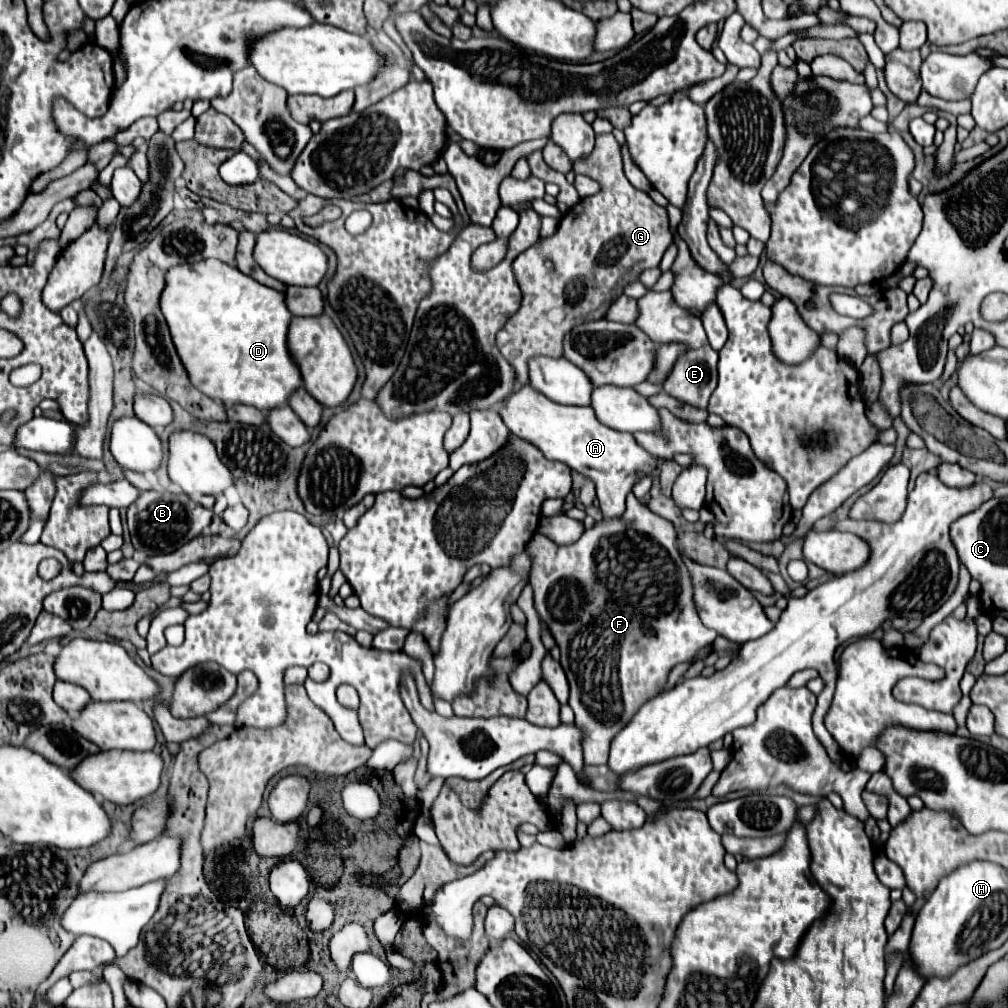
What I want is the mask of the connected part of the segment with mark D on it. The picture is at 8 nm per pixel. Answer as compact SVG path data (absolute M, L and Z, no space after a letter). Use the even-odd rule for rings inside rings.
M200 261L200 263L194 263L194 265L178 265L174 269L170 269L168 277L166 277L166 293L162 293L162 313L170 325L170 333L174 337L174 345L178 349L178 355L182 357L182 363L186 365L186 371L190 373L190 381L196 389L200 389L204 395L212 397L212 399L220 399L226 407L232 407L232 405L252 405L256 409L262 409L264 413L270 413L272 409L278 409L282 405L288 403L290 395L302 387L302 377L300 377L300 369L294 361L294 357L290 355L288 351L288 327L290 327L290 321L292 321L292 313L286 305L286 299L282 293L254 281L252 277L246 277L244 273L240 273L236 267L232 265L226 265L222 261Z

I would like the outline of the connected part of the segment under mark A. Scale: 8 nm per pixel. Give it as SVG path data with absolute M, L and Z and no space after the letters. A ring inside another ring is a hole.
M530 385L514 391L508 401L504 403L504 407L498 411L506 423L506 427L530 441L532 445L536 445L548 459L552 461L562 461L566 463L570 469L578 471L584 477L590 477L596 485L596 493L598 493L598 501L600 501L600 509L604 513L604 517L612 519L612 517L620 517L626 509L626 495L632 491L632 487L638 481L638 473L650 475L656 467L658 467L658 457L648 453L644 447L638 445L638 441L630 435L630 433L620 433L614 431L606 425L602 425L594 413L592 407L574 407L574 405L562 405L562 403L554 403L552 399L546 399L542 393L538 393L536 389L532 389Z

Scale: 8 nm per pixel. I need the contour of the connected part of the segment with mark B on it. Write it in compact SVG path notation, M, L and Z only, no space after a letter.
M144 491L142 497L128 509L128 529L132 535L134 549L146 555L170 553L184 543L192 541L208 527L212 521L212 511L194 503L186 493L168 493L168 491Z

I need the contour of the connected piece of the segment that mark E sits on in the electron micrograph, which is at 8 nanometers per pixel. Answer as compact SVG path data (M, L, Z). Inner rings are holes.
M704 345L700 349L688 349L688 351L684 351L684 355L678 357L678 361L674 363L674 367L668 373L662 387L668 395L678 397L680 401L690 401L690 405L706 407L712 391L716 389L716 381L718 381L716 363L718 363L718 353L710 345Z

